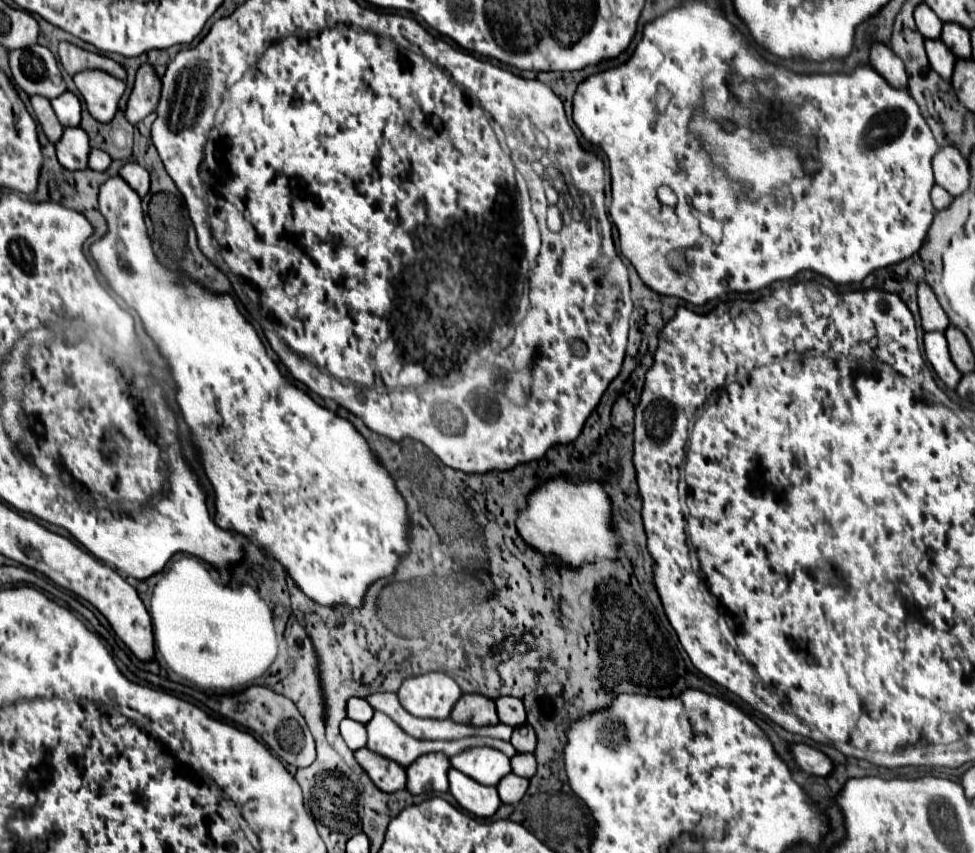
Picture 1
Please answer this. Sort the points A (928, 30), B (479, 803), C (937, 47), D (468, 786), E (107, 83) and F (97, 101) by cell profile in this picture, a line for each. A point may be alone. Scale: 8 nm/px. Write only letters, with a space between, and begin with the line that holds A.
A
B D
C
E F

